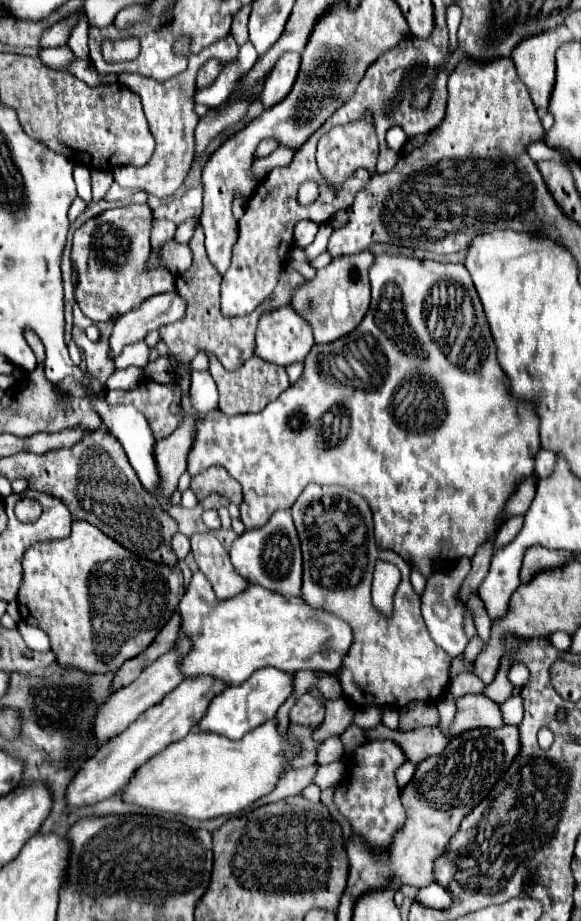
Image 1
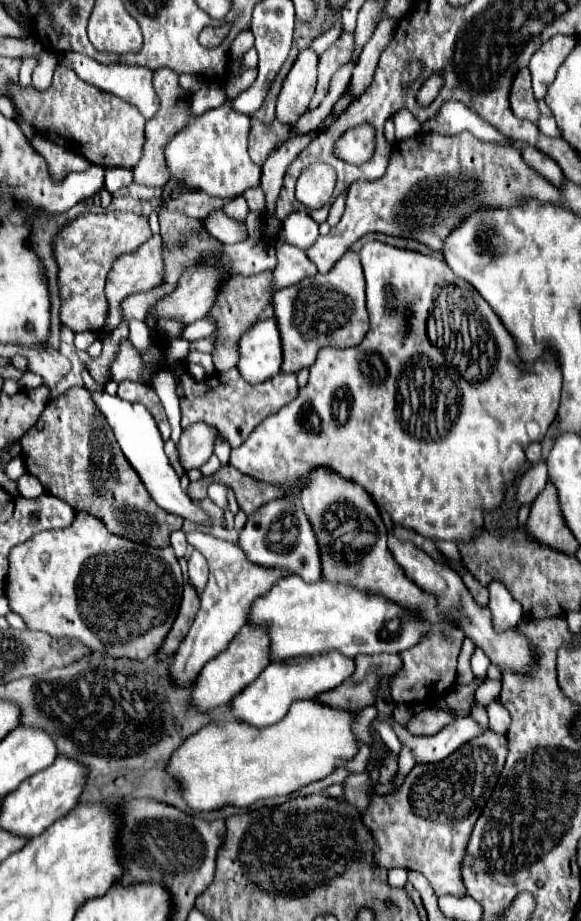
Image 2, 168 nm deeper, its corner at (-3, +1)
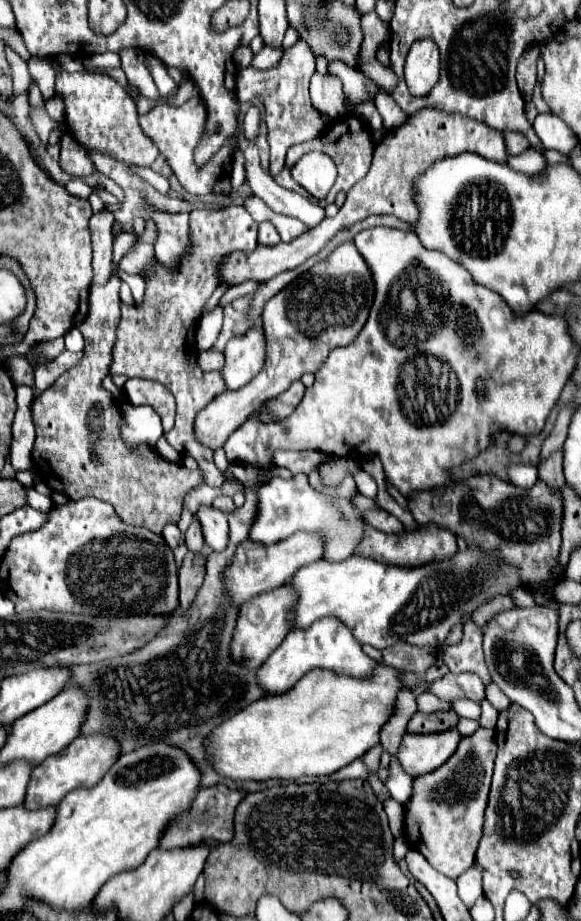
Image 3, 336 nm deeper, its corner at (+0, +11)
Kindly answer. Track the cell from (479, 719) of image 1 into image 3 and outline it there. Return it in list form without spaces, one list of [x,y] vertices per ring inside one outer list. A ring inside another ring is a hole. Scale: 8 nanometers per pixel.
[[[445,732],[445,736],[403,736],[403,742],[397,752],[397,760],[405,774],[411,778],[429,774],[437,770],[445,760],[451,758],[459,744],[459,732]]]

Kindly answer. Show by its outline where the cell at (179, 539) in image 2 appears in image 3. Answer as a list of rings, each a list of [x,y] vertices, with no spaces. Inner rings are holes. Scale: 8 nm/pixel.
[[[169,524],[169,526],[165,526],[161,536],[163,536],[165,542],[169,544],[169,548],[177,548],[177,544],[181,542],[181,532],[179,532],[177,524]]]

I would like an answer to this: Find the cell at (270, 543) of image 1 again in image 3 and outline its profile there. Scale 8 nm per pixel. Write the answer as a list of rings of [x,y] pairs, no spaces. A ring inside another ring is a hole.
[[[295,474],[289,480],[283,478],[273,478],[269,484],[265,484],[263,488],[259,488],[259,510],[257,510],[257,518],[253,522],[251,528],[251,540],[263,542],[263,544],[273,544],[277,540],[285,540],[285,536],[301,530],[301,532],[325,532],[325,560],[345,560],[349,556],[353,556],[357,544],[361,542],[363,536],[363,528],[359,528],[359,520],[357,516],[351,514],[351,504],[343,498],[335,498],[335,496],[325,496],[319,490],[315,490],[309,480],[307,474]]]

